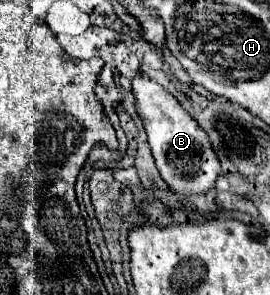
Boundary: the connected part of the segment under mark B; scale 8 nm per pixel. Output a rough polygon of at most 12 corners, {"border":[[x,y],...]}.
{"border":[[133,79],[155,165],[179,197],[221,165],[207,133],[161,85]]}

